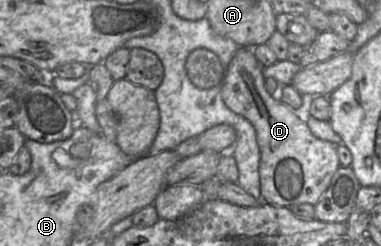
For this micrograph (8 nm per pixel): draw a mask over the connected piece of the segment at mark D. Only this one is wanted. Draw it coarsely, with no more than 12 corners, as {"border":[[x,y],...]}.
{"border":[[252,48],[225,70],[226,106],[255,128],[261,202],[316,205],[341,167],[273,97]]}

